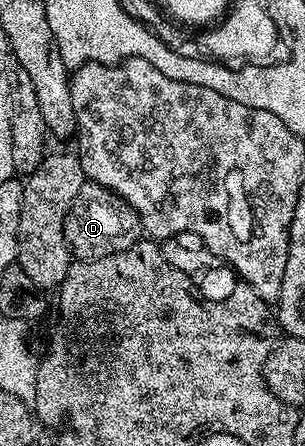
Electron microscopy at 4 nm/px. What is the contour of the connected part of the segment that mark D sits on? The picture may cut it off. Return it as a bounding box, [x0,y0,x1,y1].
[65,181,141,261]

